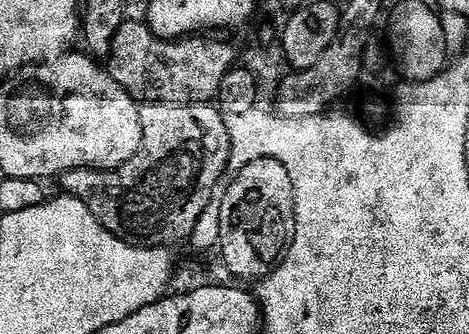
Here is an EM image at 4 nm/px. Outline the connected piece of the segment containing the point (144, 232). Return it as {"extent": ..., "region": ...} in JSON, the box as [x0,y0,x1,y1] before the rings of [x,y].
{"extent":[57,102,229,248],"region":[[[148,102],[140,105],[139,115],[141,148],[137,148],[133,160],[125,160],[116,170],[70,170],[58,175],[57,182],[63,185],[64,195],[81,200],[113,236],[135,246],[175,248],[178,242],[186,243],[190,239],[194,225],[211,202],[223,174],[228,173],[229,129],[223,111],[206,102],[190,102],[188,106]]]}

